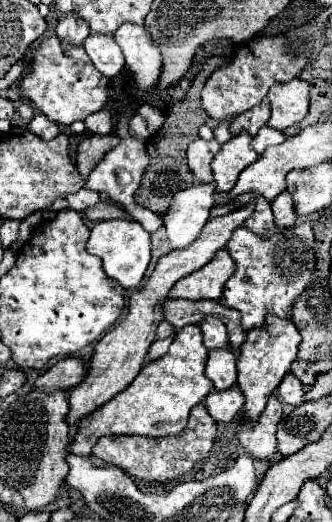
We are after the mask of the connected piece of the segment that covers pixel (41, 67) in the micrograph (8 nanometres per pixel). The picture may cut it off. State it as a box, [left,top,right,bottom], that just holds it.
[18,36,110,126]

